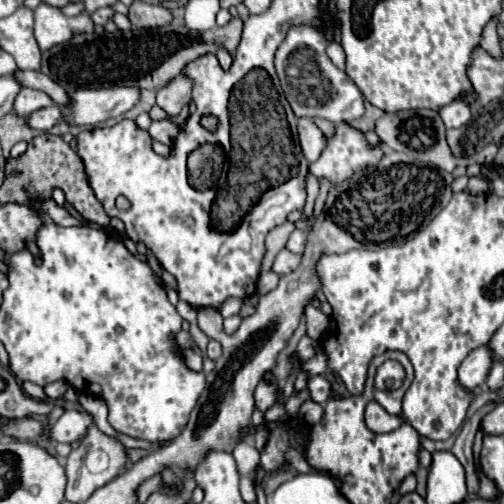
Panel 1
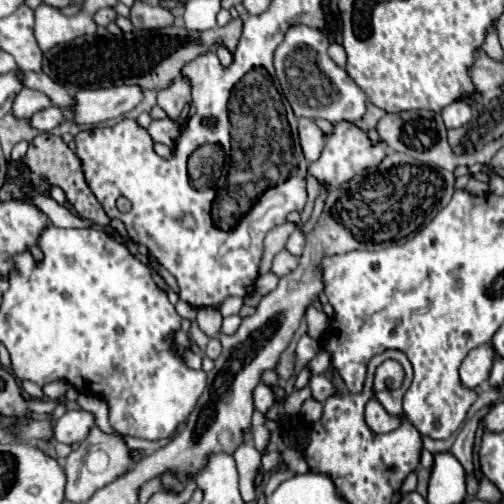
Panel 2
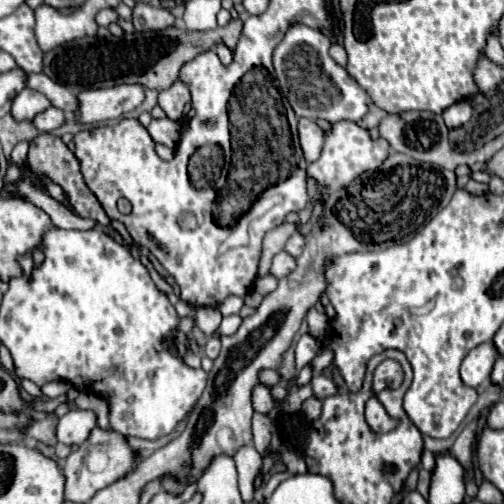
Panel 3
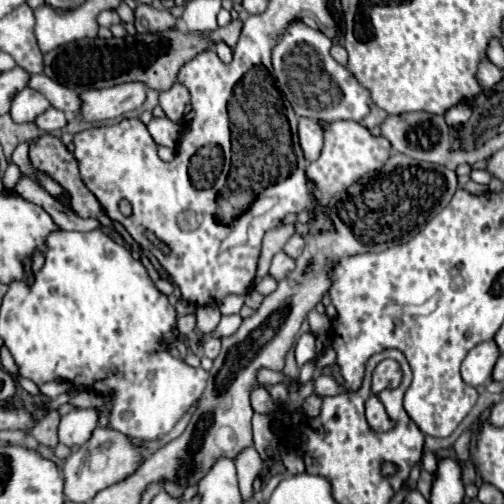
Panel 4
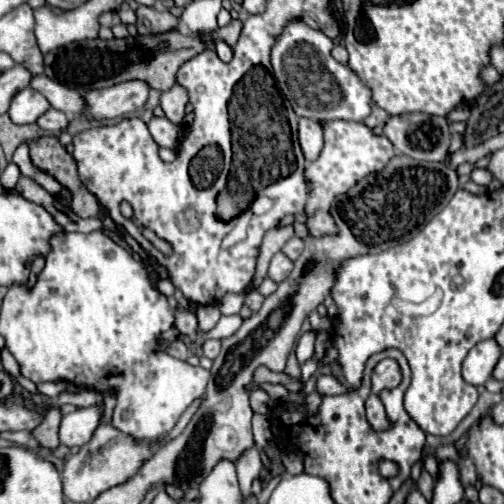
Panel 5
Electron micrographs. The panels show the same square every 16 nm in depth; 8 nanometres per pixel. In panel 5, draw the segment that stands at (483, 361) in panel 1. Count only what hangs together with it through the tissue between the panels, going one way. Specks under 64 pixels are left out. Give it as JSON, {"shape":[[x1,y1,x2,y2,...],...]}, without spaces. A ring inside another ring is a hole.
{"shape":[[488,338,488,340,482,340,480,344,476,344,468,352,468,356,462,364,464,380,474,386,484,384,492,376,492,370,500,356,502,356,502,352,500,352,500,344,496,344,496,338]]}

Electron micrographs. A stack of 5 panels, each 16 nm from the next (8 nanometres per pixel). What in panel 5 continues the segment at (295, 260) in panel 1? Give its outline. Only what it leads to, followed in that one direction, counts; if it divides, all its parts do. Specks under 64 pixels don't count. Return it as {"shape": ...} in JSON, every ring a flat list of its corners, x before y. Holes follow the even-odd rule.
{"shape":[[276,254,272,260,270,260,270,268,268,268,268,278,270,280,274,280,276,284,280,284,286,276,288,276,288,272,292,272,292,268,294,268,294,262,292,260,288,260,284,254]]}

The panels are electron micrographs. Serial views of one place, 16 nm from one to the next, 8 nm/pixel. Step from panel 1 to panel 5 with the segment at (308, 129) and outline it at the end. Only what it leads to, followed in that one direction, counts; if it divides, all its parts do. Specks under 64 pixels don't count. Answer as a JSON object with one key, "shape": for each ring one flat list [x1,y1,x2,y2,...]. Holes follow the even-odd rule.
{"shape":[[300,118,298,138,300,138,304,158,306,160,316,160,316,156,320,156,320,148,324,146,320,122,312,120,312,118]]}

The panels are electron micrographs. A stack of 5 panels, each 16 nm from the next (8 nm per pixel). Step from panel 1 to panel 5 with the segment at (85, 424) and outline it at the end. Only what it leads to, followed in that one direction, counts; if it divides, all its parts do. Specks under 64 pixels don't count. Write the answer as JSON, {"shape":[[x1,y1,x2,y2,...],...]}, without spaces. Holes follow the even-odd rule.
{"shape":[[102,406,78,408,76,412,66,414,60,424,60,442,68,448,84,446,94,436,94,430,98,428,102,414,104,414]]}

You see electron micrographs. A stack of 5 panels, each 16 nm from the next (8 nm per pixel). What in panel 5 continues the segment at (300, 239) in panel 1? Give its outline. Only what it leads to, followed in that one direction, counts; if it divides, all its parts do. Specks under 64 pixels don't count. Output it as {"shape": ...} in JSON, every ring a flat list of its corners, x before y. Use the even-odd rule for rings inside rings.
{"shape":[[294,236,294,238,290,238,290,240,284,244,282,254,284,254,284,256,288,256,290,260,296,260,296,258,300,256,302,248,304,248,304,242,302,242,298,236]]}

